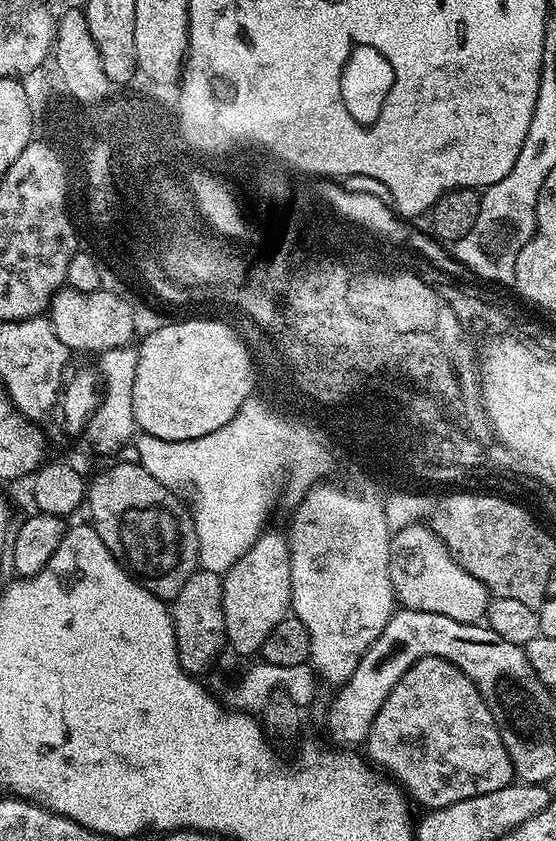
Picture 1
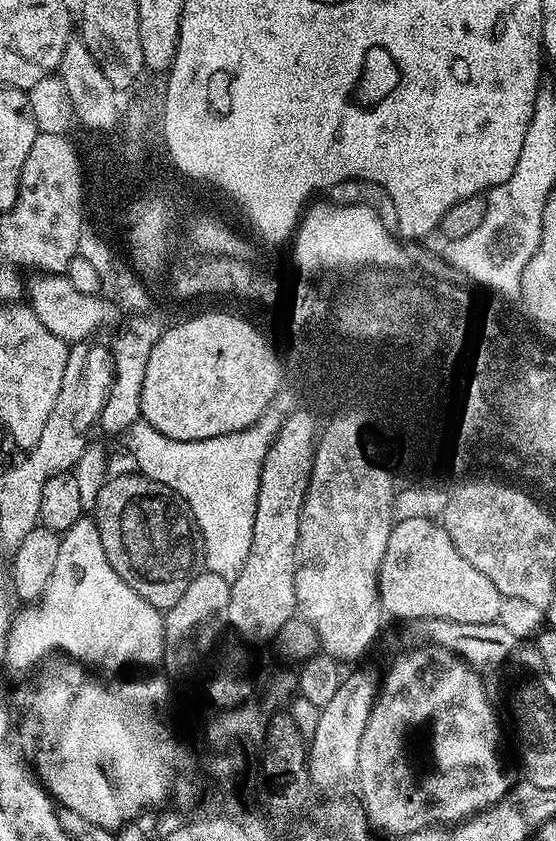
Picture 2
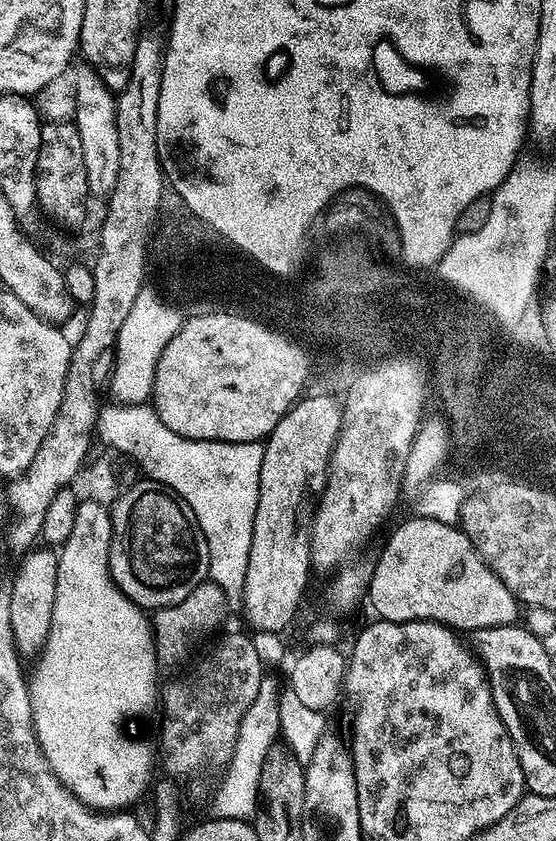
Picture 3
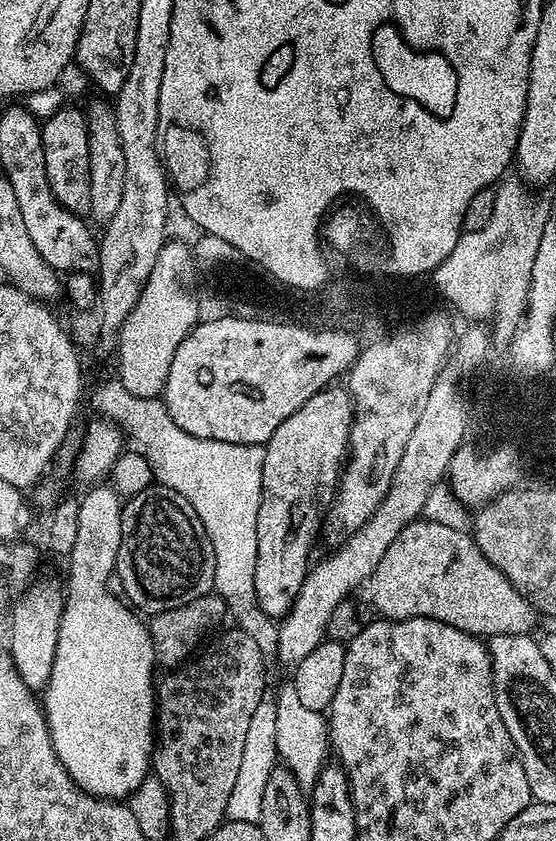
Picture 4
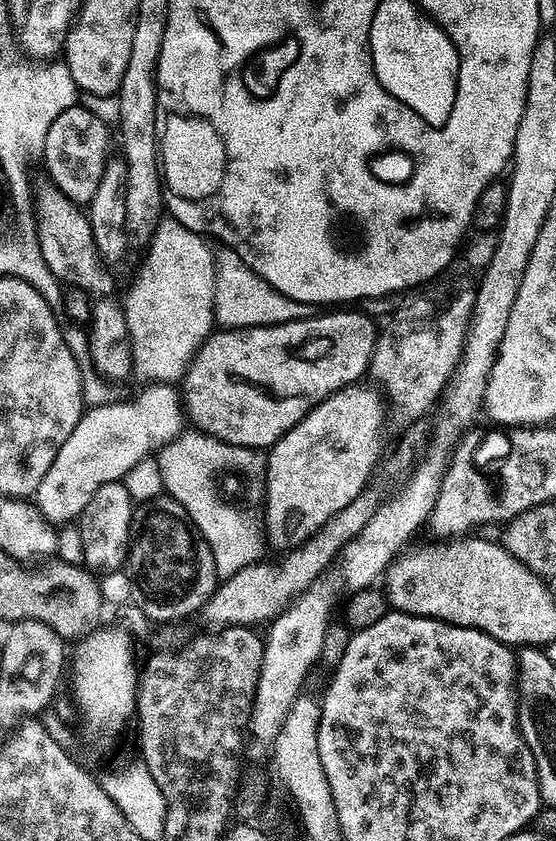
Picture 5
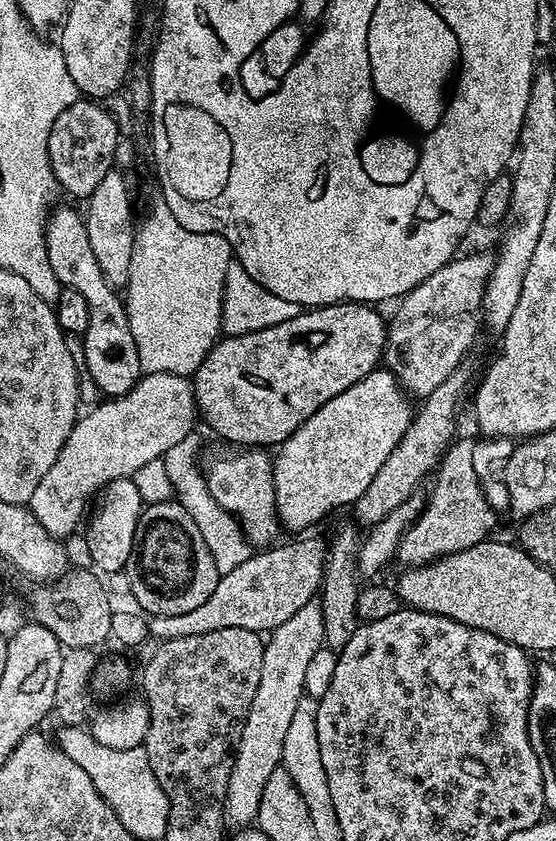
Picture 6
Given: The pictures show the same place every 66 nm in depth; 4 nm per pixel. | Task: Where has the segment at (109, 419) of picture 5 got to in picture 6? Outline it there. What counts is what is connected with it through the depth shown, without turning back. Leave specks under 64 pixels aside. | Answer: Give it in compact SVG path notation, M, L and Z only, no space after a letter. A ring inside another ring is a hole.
M149 372L141 375L136 385L125 396L108 398L103 402L105 404L90 409L88 413L85 411L83 416L77 419L71 434L59 451L58 458L53 466L50 466L42 481L38 482L38 487L28 503L30 511L40 524L50 535L59 540L73 535L79 529L77 527L80 522L83 523L86 499L92 495L95 497L105 484L123 476L135 477L137 475L135 472L139 468L140 471L147 469L150 462L163 458L172 446L178 446L182 438L193 435L195 428L192 427L195 426L196 420L198 424L194 384L187 376Z

